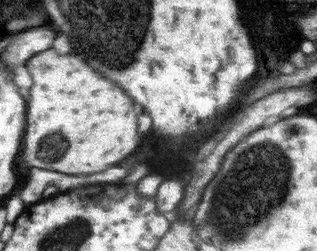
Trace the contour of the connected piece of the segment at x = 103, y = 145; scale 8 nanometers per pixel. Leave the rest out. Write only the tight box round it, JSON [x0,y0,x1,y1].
[25,50,141,174]

